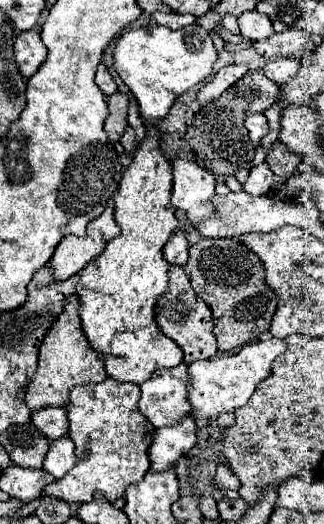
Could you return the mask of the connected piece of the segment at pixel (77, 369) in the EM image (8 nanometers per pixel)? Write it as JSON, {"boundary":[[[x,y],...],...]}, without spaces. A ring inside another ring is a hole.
{"boundary":[[[70,297],[64,303],[62,313],[56,317],[52,327],[48,329],[46,337],[40,343],[40,355],[38,355],[38,369],[34,377],[30,379],[30,385],[26,387],[26,405],[30,411],[42,409],[42,407],[66,407],[70,389],[74,385],[84,383],[100,383],[108,375],[104,371],[104,363],[98,353],[94,353],[88,345],[88,339],[82,331],[82,323],[78,317],[78,297]]]}

